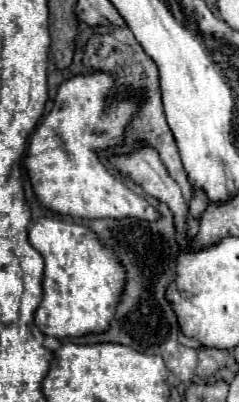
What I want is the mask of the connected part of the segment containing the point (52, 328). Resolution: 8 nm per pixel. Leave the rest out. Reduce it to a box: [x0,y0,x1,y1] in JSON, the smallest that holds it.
[28,217,126,339]

